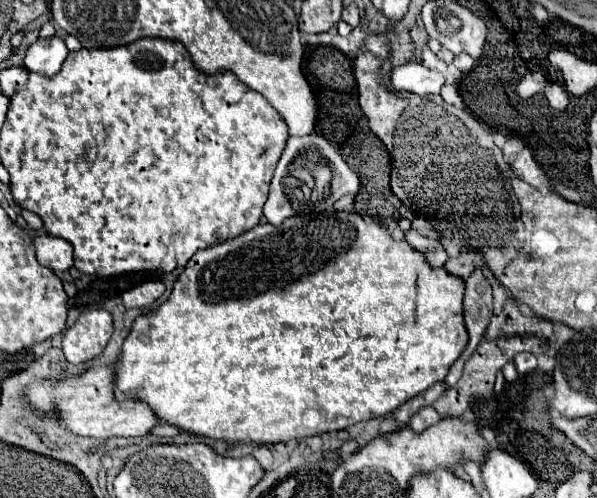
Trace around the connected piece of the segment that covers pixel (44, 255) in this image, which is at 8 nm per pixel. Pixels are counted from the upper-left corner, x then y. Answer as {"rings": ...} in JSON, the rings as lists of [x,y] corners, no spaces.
{"rings":[[[41,234],[33,240],[39,264],[51,268],[53,272],[67,272],[73,268],[73,246],[61,238]]]}

